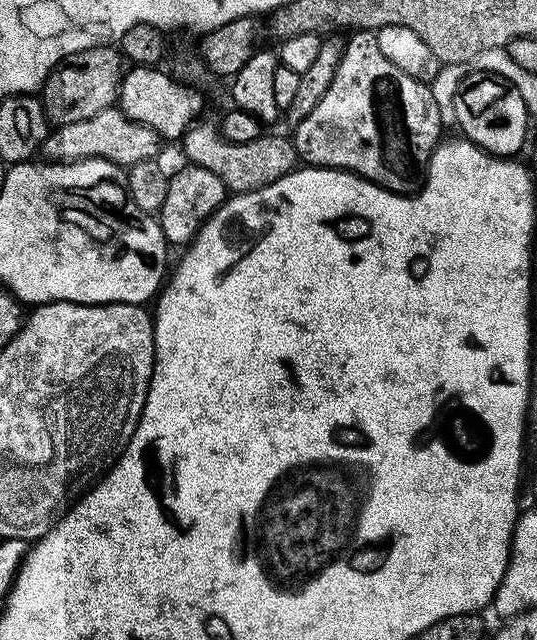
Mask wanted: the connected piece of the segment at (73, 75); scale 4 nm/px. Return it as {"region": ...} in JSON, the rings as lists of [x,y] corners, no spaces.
{"region":[[[98,45],[77,55],[69,55],[43,83],[41,100],[48,122],[55,127],[78,123],[81,119],[89,119],[89,115],[97,115],[97,111],[112,108],[116,104],[124,72],[125,58],[115,45]]]}

